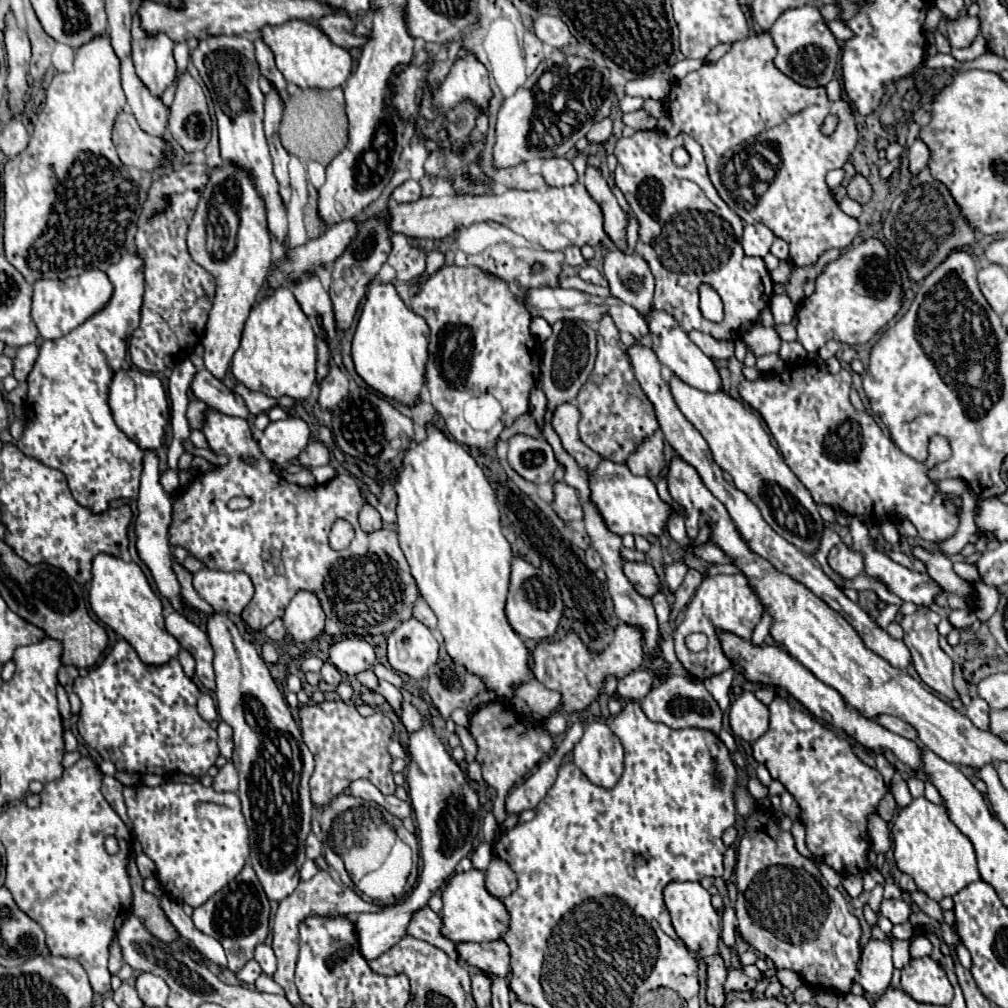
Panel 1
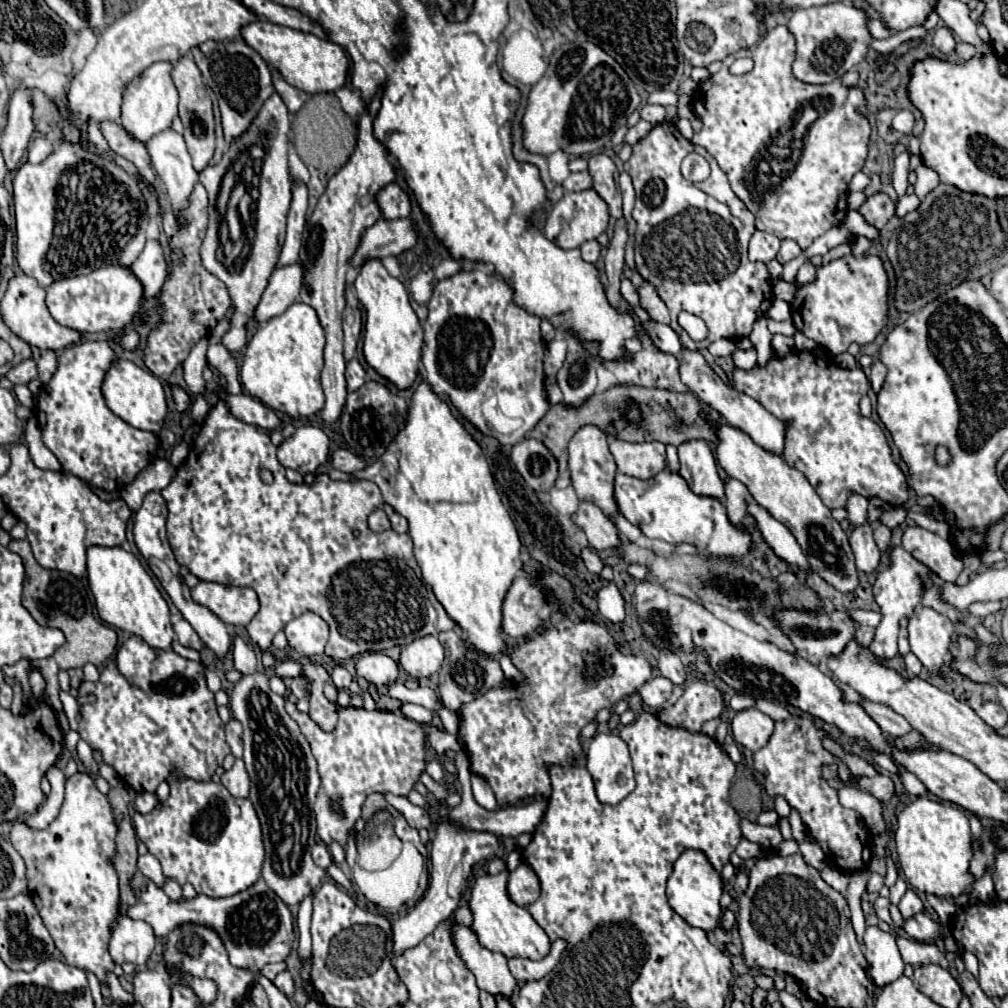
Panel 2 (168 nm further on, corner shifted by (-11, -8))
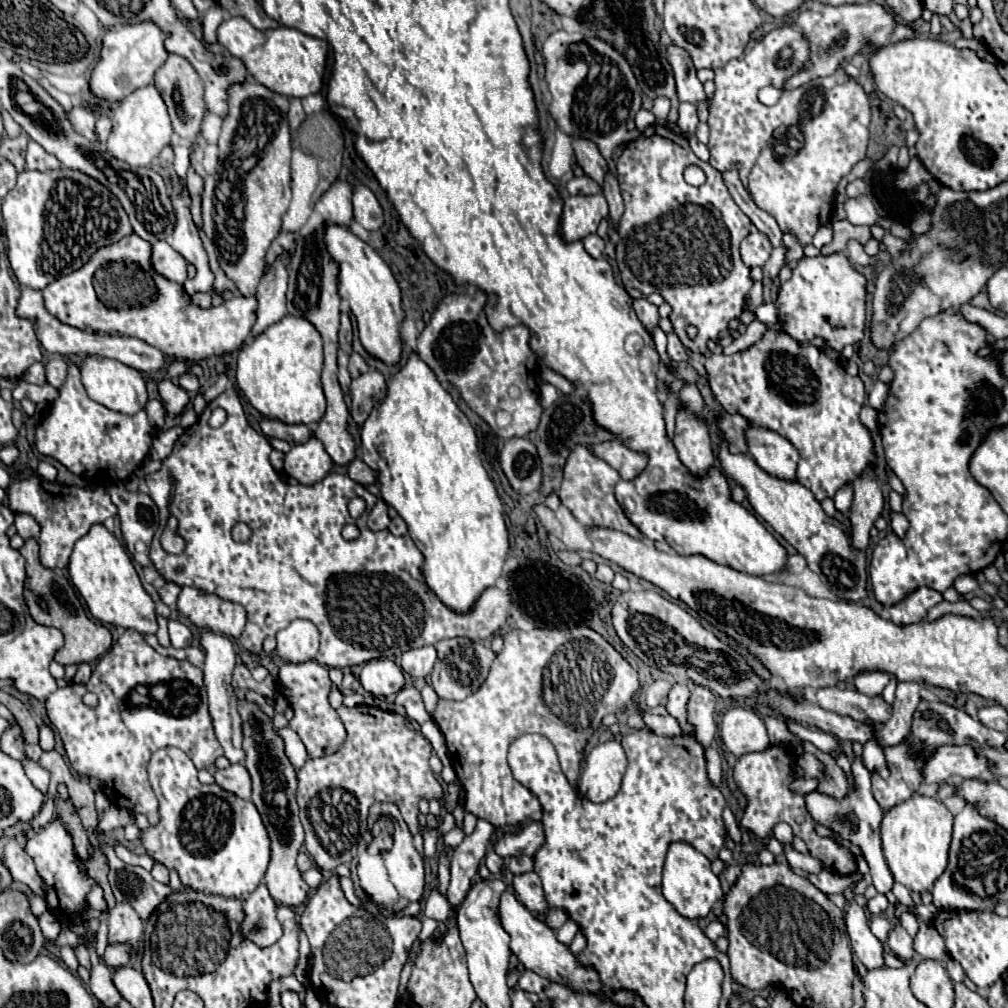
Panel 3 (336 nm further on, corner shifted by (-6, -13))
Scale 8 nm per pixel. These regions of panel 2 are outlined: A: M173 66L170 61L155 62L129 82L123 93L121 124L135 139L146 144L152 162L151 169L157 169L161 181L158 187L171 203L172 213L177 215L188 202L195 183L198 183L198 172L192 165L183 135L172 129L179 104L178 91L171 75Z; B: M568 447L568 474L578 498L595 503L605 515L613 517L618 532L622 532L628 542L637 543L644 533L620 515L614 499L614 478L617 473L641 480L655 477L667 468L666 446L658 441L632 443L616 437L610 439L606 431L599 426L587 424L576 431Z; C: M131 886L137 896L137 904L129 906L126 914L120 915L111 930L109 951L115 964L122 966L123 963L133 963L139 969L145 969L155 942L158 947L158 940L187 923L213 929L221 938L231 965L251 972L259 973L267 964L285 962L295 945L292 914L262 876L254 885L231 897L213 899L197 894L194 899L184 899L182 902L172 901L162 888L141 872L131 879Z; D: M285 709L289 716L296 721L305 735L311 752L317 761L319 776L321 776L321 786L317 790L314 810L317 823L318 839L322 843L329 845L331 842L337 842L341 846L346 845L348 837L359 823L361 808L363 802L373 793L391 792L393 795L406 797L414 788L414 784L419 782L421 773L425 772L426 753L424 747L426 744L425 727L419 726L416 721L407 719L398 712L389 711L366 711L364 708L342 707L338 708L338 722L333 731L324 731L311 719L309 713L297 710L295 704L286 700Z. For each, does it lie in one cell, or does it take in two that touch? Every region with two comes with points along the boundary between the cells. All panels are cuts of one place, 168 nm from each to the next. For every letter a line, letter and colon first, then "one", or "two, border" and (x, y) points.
A: two, border (171, 127), (168, 126), (157, 132), (146, 143)
B: two, border (609, 438), (608, 448), (618, 472)
C: two, border (126, 913), (133, 919), (146, 922), (157, 940)
D: one

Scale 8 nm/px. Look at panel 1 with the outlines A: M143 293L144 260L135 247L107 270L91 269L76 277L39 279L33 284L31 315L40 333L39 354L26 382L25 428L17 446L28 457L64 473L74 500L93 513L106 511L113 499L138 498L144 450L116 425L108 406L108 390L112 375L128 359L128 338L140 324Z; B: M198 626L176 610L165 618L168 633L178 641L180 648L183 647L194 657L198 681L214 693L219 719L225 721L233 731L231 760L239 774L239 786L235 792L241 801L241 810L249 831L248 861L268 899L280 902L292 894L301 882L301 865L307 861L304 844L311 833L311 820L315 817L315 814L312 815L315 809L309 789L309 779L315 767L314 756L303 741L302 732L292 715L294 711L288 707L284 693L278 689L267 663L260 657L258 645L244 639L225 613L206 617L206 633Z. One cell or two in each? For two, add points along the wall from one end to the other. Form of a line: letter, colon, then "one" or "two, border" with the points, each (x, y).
A: two, border (105, 270), (112, 286), (108, 302), (66, 334), (40, 341)
B: two, border (207, 632), (206, 635), (213, 651), (214, 692)

